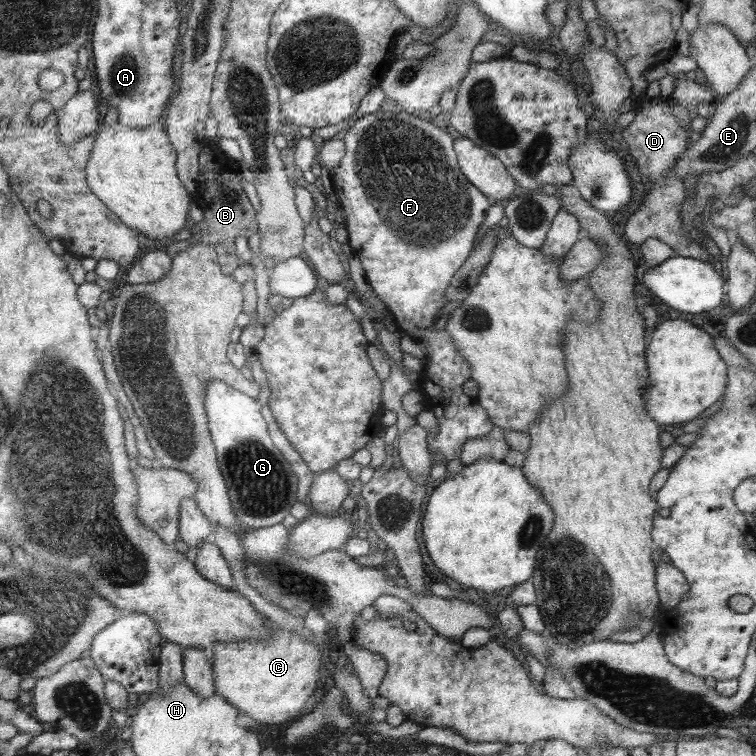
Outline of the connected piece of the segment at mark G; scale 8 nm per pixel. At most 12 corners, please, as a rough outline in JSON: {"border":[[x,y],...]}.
{"border":[[211,378],[204,407],[241,527],[281,523],[297,478],[259,404]]}

